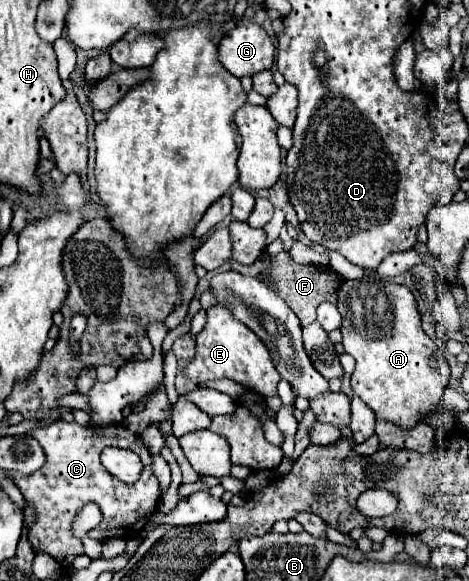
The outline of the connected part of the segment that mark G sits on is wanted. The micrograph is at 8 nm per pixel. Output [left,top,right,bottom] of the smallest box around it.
[218,22,274,78]

